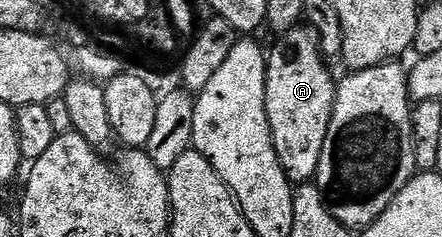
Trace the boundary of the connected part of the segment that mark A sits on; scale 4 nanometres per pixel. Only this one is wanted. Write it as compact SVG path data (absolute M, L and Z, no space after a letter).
M292 28L275 41L278 42L274 50L269 50L266 62L266 114L272 143L291 182L310 183L318 172L320 151L324 151L324 135L328 135L328 123L332 119L336 81L326 70L327 62L317 40L305 28Z

